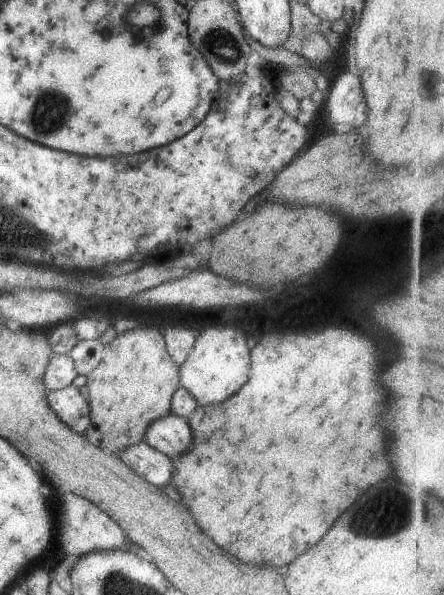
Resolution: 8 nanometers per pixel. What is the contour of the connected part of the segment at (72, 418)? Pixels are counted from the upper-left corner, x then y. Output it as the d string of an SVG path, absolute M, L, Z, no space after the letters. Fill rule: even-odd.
M76 387L50 391L46 395L46 401L56 417L75 433L84 435L91 427L88 400Z

